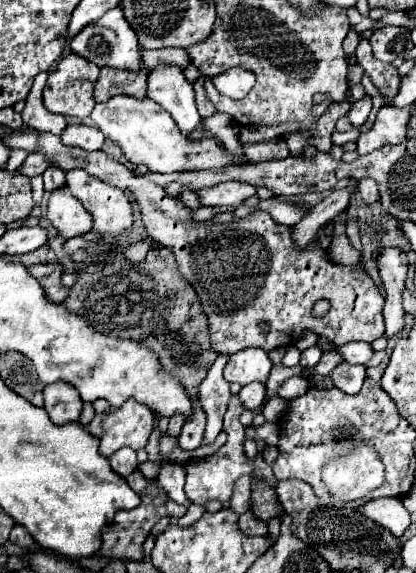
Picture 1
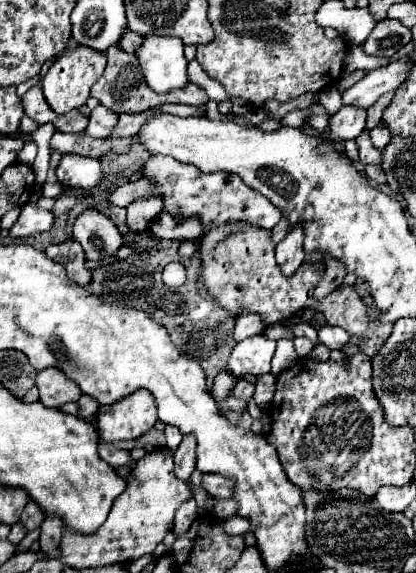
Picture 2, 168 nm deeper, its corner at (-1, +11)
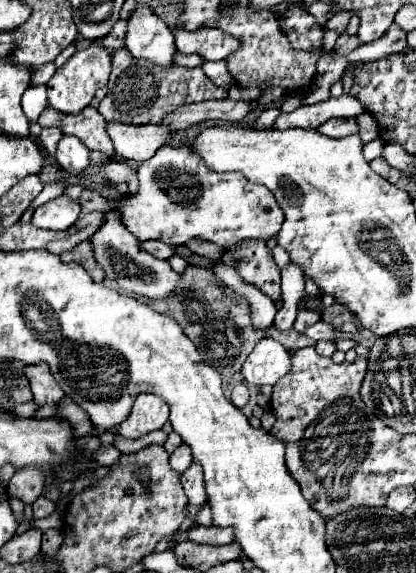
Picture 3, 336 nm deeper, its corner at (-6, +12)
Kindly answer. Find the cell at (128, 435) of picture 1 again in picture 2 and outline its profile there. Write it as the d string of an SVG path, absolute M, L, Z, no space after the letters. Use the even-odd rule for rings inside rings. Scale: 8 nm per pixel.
M139 389L125 399L99 413L97 427L105 443L131 441L153 429L157 421L157 405L147 389Z

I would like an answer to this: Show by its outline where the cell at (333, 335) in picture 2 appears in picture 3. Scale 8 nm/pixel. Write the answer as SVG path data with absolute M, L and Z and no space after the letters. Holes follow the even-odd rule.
M316 322L312 328L308 328L308 332L304 332L308 338L312 340L334 340L334 334L336 334L336 328L330 324L330 322Z

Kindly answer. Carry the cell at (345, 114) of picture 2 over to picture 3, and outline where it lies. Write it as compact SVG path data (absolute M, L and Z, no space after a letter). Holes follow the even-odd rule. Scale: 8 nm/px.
M330 118L322 126L318 126L318 130L330 138L344 138L360 132L356 118Z

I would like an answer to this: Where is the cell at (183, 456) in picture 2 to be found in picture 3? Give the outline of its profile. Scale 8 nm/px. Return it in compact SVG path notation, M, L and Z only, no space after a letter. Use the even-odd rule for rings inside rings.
M192 462L184 470L184 474L182 474L182 486L184 486L184 492L188 496L188 514L194 520L196 512L206 502L206 496L204 496L204 478L202 478L202 472L200 472L200 464Z

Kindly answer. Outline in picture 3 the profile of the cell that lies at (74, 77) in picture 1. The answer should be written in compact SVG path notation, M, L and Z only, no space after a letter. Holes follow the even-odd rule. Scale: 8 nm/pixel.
M92 42L88 48L76 50L64 66L60 66L56 70L56 74L50 78L50 82L46 84L48 88L48 106L52 106L58 112L64 114L78 114L82 112L94 98L96 90L108 84L108 76L110 76L110 68L112 68L112 52L108 48L104 48L98 42Z

